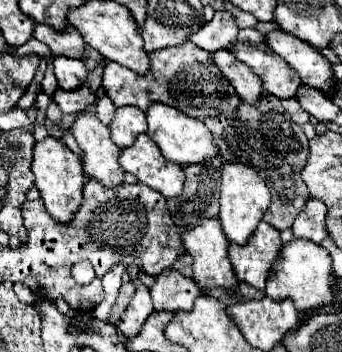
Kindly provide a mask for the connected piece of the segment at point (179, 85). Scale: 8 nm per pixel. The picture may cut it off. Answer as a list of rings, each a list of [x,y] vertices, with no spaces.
[[[190,42],[156,50],[152,54],[152,68],[144,76],[114,62],[106,62],[102,88],[116,108],[138,106],[140,110],[146,110],[152,102],[162,102],[194,118],[216,116],[216,114],[234,116],[240,104],[240,98],[230,88],[230,82],[218,72],[218,68],[214,68],[214,64],[210,64],[210,54],[202,52],[198,46]]]

